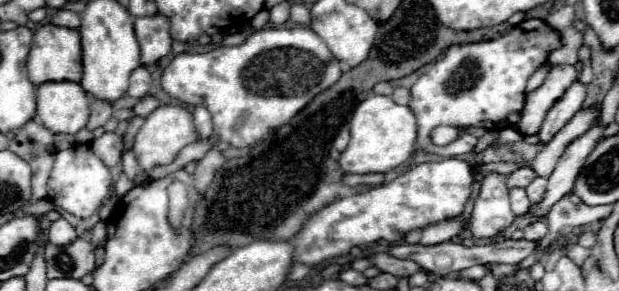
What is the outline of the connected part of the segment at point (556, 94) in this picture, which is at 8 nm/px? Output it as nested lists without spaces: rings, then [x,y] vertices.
[[[551,66],[545,82],[527,94],[521,120],[515,128],[525,136],[537,134],[547,110],[563,96],[573,80],[577,80],[577,70],[573,66]]]

